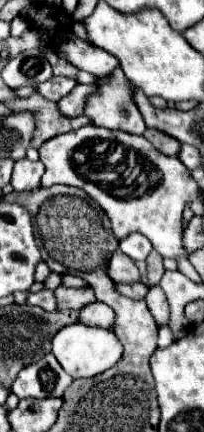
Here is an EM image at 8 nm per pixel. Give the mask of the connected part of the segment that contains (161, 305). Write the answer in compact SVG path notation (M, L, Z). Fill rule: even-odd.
M151 287L147 297L145 297L145 303L155 319L155 323L161 327L161 325L167 325L169 323L169 317L171 317L171 309L169 309L169 303L167 303L167 297L163 293L161 287Z

